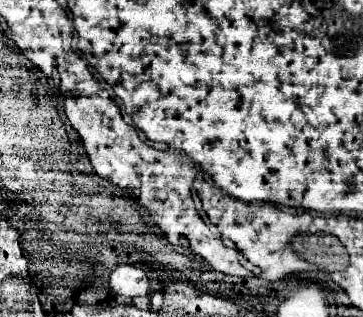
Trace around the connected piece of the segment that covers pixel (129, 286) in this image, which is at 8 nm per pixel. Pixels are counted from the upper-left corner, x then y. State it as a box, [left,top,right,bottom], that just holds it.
[109,264,149,296]

